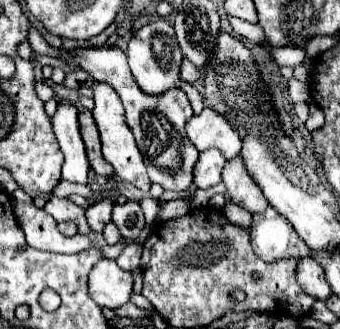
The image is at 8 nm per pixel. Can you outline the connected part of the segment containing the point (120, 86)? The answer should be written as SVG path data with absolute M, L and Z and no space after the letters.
M115 46L83 48L83 50L79 50L79 54L75 58L65 58L65 60L79 64L95 80L107 82L119 94L119 98L125 106L127 124L135 136L137 148L143 154L149 180L161 184L165 190L175 190L175 192L187 190L193 184L193 168L199 158L199 150L191 144L191 140L187 138L187 132L185 132L185 122L193 116L187 94L181 88L167 90L157 96L151 96L151 94L139 90L129 66L127 66L125 52Z

